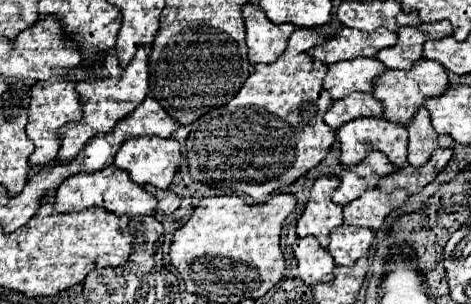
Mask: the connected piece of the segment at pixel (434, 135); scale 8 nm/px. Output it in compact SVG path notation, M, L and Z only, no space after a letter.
M418 108L416 116L412 118L412 124L408 124L406 128L410 134L408 162L412 166L422 166L436 148L454 146L454 140L450 136L440 136L438 132L434 132L434 128L430 124L430 114L426 108Z

